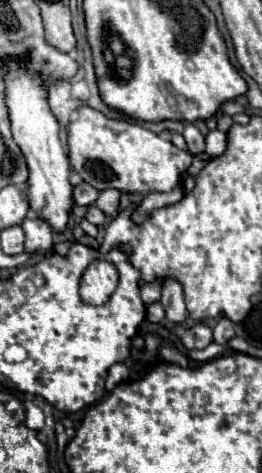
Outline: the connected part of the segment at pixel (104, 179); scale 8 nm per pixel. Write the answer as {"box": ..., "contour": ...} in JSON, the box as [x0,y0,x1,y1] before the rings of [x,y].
{"box":[67,105,193,193],"contour":[[[87,105],[77,107],[73,121],[67,125],[67,147],[73,169],[85,183],[99,191],[109,187],[129,193],[171,191],[179,185],[181,171],[189,169],[193,161],[187,151],[177,149],[169,139],[151,133],[137,123],[111,119]]]}

